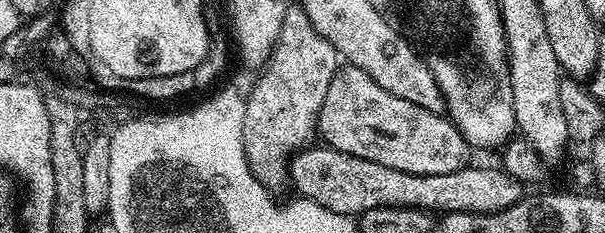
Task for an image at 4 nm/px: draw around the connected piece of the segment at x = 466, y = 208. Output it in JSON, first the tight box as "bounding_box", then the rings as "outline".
{"bounding_box":[288,145,525,217],"outline":[[[312,145],[291,157],[288,178],[302,198],[325,205],[325,209],[333,213],[352,217],[363,215],[365,209],[382,207],[412,207],[432,213],[493,213],[509,209],[509,205],[525,195],[524,184],[498,166],[495,167],[468,165],[453,173],[432,175],[401,173],[401,169],[389,169],[389,165],[365,161],[365,157],[341,153],[326,145]]]}

